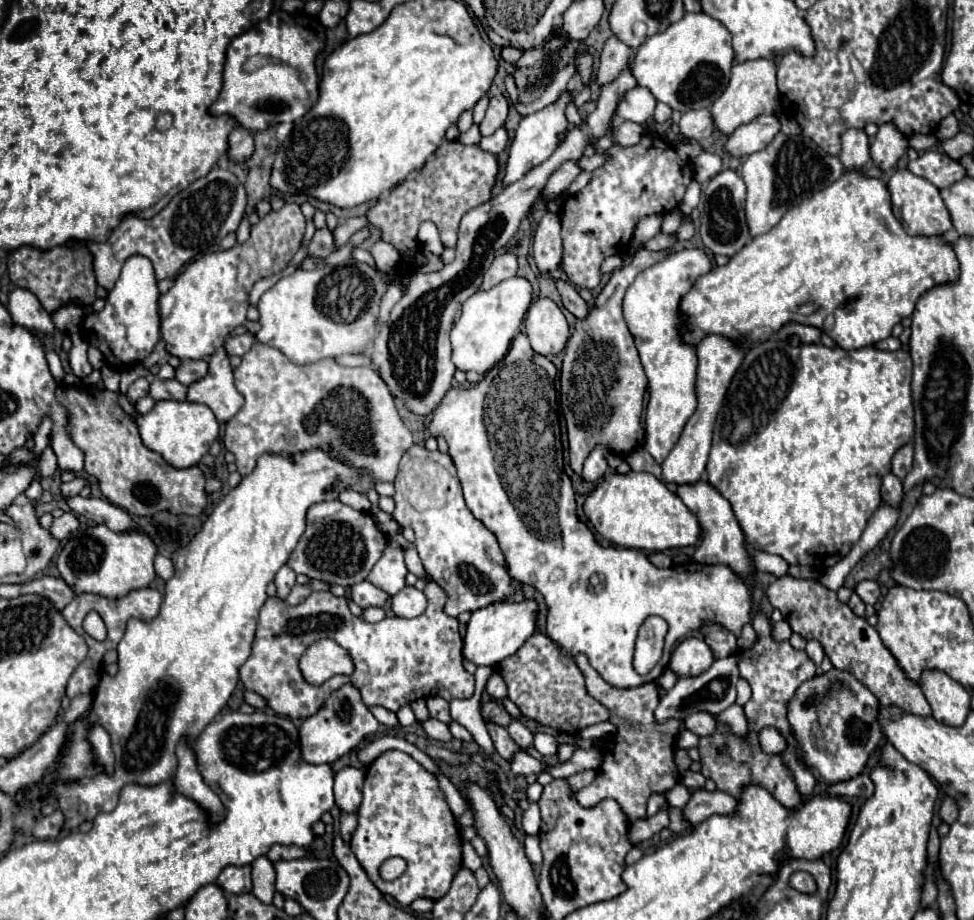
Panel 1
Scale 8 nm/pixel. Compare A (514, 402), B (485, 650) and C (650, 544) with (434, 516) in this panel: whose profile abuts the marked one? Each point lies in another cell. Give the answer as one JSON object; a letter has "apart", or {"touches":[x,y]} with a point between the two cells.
{"A":{"touches":[477,518]},"B":{"touches":[488,604]},"C":"apart"}

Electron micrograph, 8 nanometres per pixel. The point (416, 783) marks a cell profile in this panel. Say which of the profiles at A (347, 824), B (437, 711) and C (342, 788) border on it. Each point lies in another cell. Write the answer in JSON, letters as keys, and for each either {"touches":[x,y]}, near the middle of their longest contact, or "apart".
{"A":{"touches":[355,828]},"B":"apart","C":{"touches":[361,793]}}

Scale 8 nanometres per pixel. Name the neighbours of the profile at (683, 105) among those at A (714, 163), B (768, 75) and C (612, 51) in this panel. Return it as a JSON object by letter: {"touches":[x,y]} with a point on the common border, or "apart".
{"A":"apart","B":{"touches":[725,86]},"C":{"touches":[631,58]}}

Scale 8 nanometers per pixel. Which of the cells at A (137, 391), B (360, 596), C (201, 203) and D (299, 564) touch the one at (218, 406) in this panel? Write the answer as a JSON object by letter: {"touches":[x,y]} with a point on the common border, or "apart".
{"A":"apart","B":"apart","C":"apart","D":"apart"}

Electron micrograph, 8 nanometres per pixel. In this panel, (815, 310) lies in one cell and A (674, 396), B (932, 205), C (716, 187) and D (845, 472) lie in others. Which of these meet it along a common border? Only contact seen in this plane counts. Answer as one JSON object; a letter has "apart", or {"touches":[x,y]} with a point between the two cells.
{"A":{"touches":[681,313]},"B":{"touches":[900,223]},"C":{"touches":[741,248]},"D":{"touches":[853,349]}}

